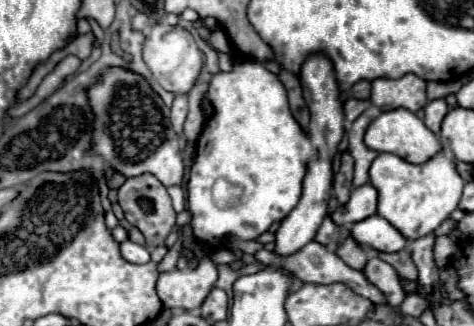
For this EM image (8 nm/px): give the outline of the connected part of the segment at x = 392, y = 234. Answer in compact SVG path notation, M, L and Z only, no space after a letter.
M371 215L359 223L353 223L349 235L361 247L371 247L375 251L387 251L387 253L401 251L407 243L407 239L381 215Z

